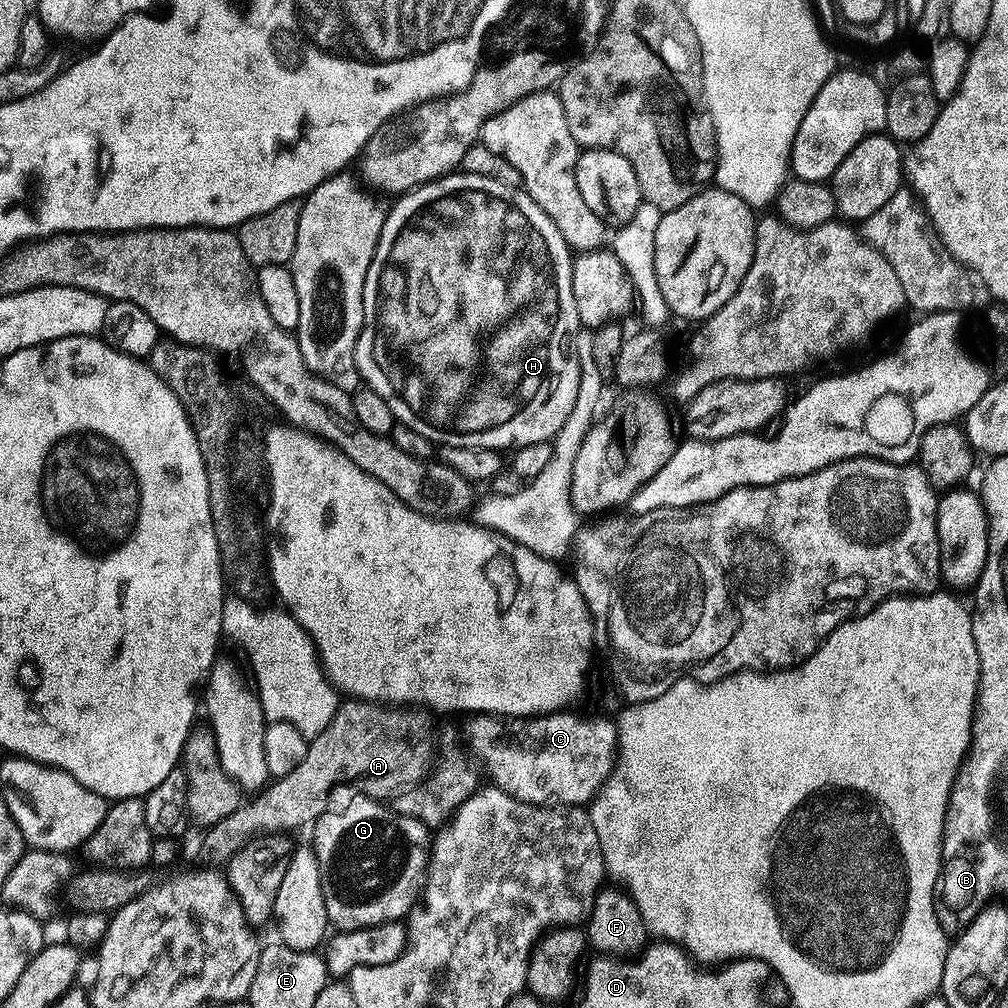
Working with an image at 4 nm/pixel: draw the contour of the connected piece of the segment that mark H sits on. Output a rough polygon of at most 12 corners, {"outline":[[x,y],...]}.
{"outline":[[463,170],[387,209],[361,381],[436,446],[552,440],[558,226]]}

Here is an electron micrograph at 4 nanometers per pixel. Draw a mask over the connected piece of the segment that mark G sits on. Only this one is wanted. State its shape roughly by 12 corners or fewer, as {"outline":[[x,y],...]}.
{"outline":[[356,798],[310,846],[329,925],[403,921],[428,875],[430,829]]}

